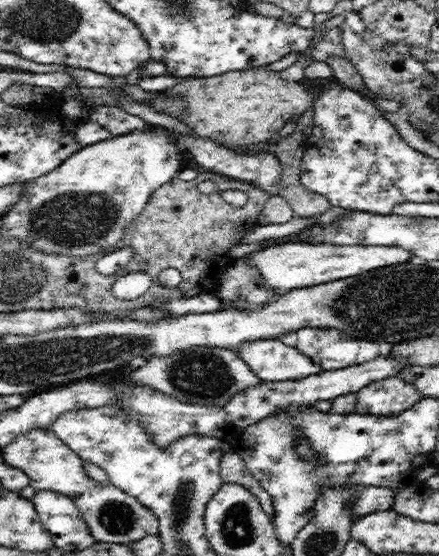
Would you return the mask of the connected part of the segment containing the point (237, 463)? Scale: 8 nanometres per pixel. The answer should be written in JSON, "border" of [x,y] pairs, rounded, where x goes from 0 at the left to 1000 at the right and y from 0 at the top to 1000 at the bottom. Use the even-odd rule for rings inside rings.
{"border":[[[533,811],[506,818],[501,860],[508,872],[544,872],[572,883],[590,896],[597,915],[608,921],[610,930],[626,930],[620,894],[595,878],[595,872],[588,872],[560,833]]]}

